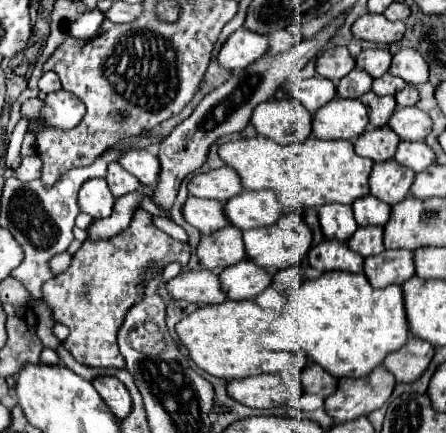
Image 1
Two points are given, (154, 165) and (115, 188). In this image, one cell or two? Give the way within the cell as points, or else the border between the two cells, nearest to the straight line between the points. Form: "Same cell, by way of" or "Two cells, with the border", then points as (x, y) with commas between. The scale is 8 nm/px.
Two cells, with the border (118, 161), (122, 168), (125, 168), (131, 175), (134, 175), (136, 178), (138, 178), (140, 184), (142, 185), (142, 188)

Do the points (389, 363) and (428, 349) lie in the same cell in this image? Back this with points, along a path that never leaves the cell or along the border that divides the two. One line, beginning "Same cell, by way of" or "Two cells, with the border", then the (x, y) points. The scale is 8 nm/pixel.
Same cell, by way of (418, 350)

